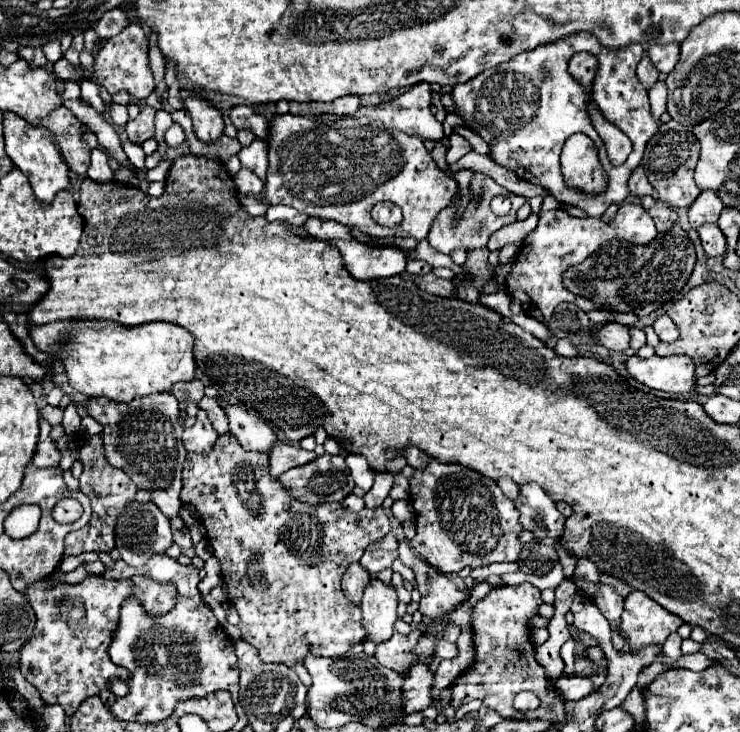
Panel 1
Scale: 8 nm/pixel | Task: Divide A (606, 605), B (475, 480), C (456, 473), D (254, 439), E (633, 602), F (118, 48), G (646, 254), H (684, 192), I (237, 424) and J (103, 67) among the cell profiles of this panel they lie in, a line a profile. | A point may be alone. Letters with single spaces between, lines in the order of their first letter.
A
B C
D I
E
F J
G
H

